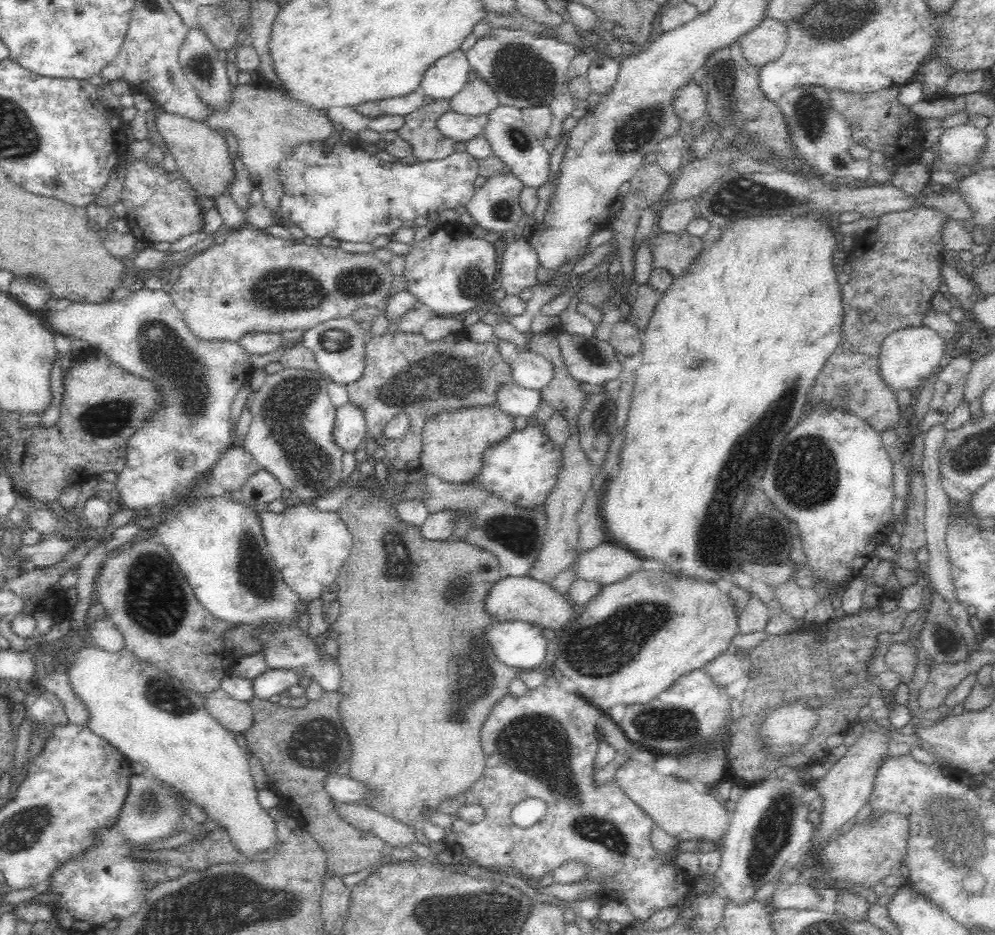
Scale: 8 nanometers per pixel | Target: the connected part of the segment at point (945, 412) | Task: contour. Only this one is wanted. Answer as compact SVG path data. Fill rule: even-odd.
M968 356L951 358L937 372L933 397L919 428L924 433L935 424L944 424L961 408L968 373L974 362Z

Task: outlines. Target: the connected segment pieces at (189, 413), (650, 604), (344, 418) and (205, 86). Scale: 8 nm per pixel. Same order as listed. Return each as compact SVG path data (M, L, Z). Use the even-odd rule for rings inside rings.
M138 290L117 301L87 305L64 302L54 310L43 310L40 315L43 326L48 327L54 334L87 340L90 346L106 354L106 357L121 365L126 372L158 381L160 385L160 393L166 399L166 408L156 412L152 420L128 440L128 460L125 468L117 473L114 488L115 493L119 493L122 498L124 508L143 509L166 502L170 498L181 498L186 486L198 474L213 468L224 451L232 446L230 407L238 390L246 384L253 370L248 363L247 352L239 342L195 338L168 291Z
M644 570L626 580L606 585L584 605L573 623L558 631L556 668L576 683L576 694L606 712L614 704L650 702L687 672L700 669L727 651L728 644L739 632L739 610L726 588L670 572Z
M351 402L337 408L333 426L334 439L344 452L356 451L366 435L364 413Z
M201 25L190 26L180 48L179 64L184 77L197 90L202 101L208 106L213 106L214 112L227 112L233 102L233 89L227 76L227 66L225 62L219 61L218 50L206 36L205 29L201 28Z

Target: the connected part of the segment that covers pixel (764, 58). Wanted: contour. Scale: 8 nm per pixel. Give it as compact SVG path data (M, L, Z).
M766 17L754 28L751 28L738 40L742 55L748 63L756 68L774 62L782 56L788 46L787 29L782 23Z

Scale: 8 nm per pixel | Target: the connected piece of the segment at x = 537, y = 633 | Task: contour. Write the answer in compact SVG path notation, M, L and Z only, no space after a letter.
M526 621L497 622L488 629L488 639L498 660L517 670L532 670L539 666L546 656L548 641L541 634L541 626L529 624Z

